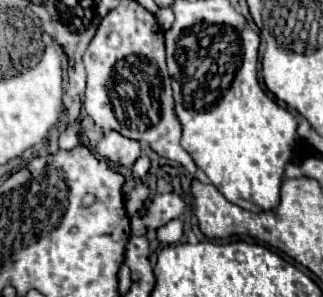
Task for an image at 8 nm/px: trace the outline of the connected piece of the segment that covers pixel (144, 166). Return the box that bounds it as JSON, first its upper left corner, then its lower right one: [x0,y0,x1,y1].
[133,157,149,179]

